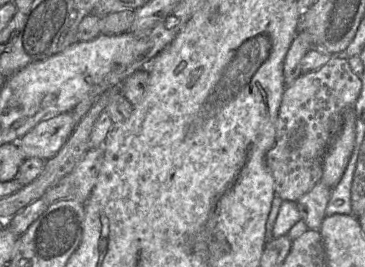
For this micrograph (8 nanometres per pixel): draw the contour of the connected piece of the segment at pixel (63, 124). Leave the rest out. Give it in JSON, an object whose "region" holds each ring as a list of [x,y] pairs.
{"region":[[[71,112],[57,114],[39,122],[17,143],[26,159],[38,157],[46,161],[58,153],[76,125]]]}

